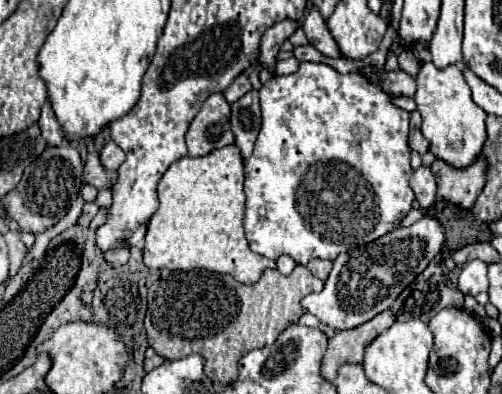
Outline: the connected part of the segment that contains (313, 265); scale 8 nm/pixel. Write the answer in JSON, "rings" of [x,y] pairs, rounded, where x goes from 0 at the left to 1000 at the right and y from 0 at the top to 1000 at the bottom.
{"rings":[[[622,657],[622,662],[618,662],[610,678],[614,678],[614,688],[618,688],[625,703],[633,703],[633,708],[649,713],[649,703],[653,703],[653,693],[657,693],[657,683],[661,683],[661,662]]]}

